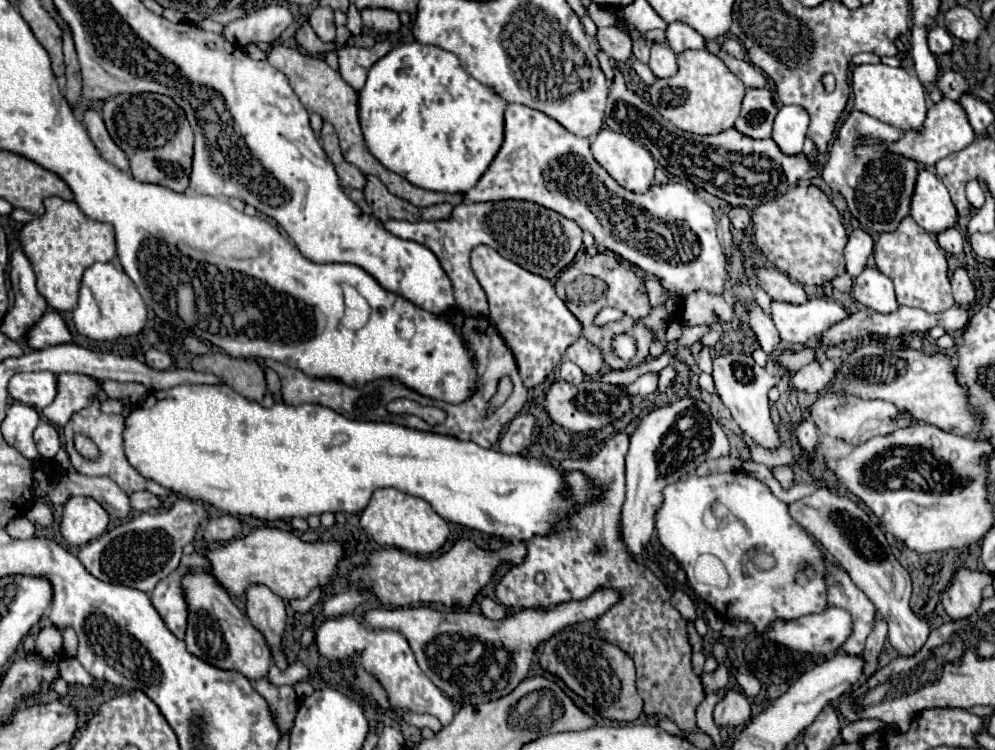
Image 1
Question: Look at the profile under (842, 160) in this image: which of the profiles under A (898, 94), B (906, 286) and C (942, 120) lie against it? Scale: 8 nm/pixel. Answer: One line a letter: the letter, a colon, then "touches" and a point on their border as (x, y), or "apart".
A: touches (879, 119)
B: touches (896, 229)
C: touches (901, 154)

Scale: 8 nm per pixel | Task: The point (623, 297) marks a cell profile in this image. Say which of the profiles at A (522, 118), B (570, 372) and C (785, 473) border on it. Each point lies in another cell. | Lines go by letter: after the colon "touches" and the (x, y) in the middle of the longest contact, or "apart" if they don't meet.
A: touches (645, 326)
B: apart
C: apart

